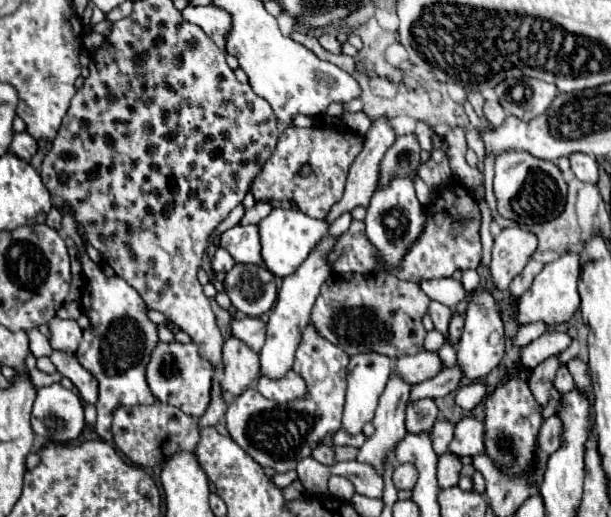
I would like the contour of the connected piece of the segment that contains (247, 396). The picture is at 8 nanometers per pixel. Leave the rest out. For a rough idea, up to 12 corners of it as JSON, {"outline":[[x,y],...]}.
{"outline":[[308,325],[294,371],[308,399],[232,399],[230,437],[286,473],[342,427],[348,355]]}

